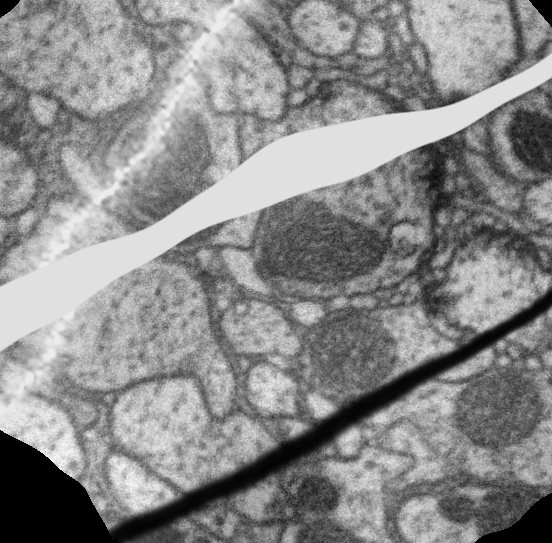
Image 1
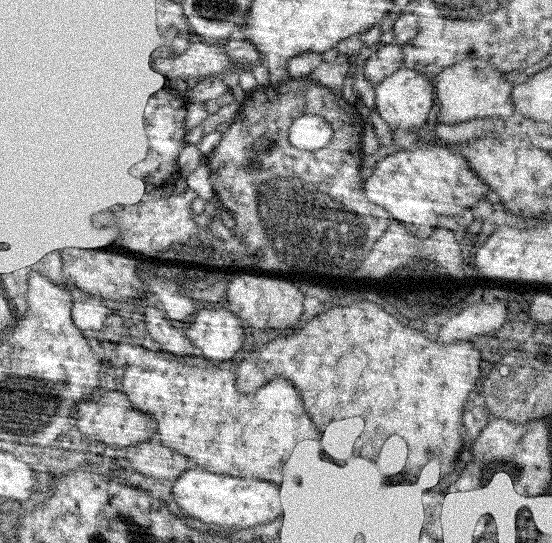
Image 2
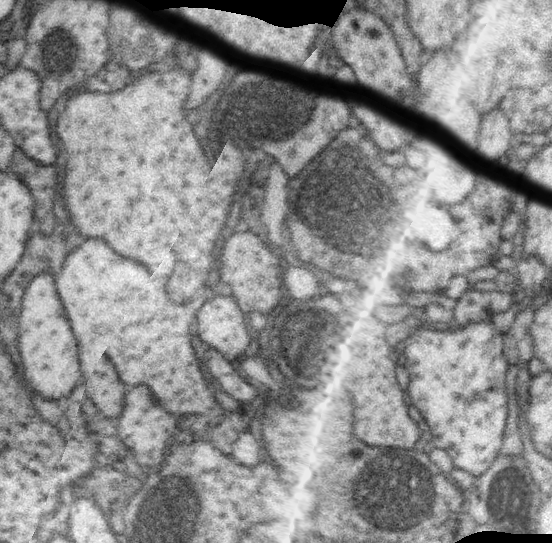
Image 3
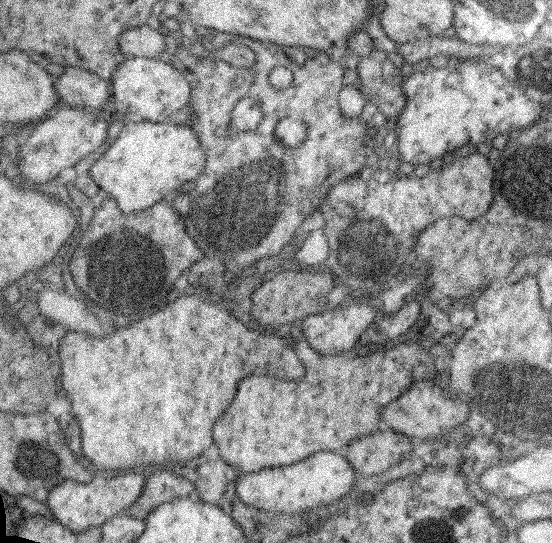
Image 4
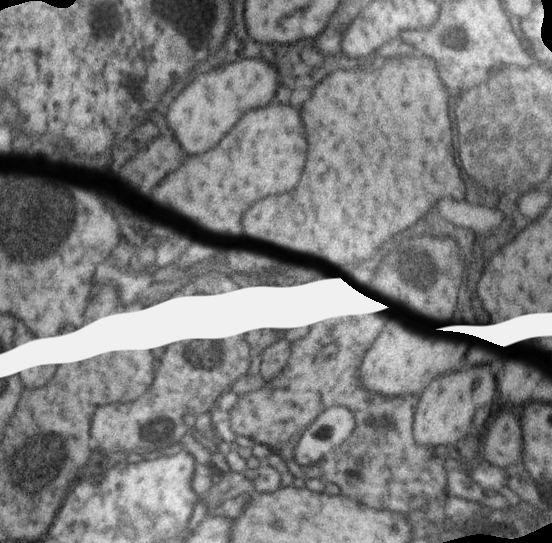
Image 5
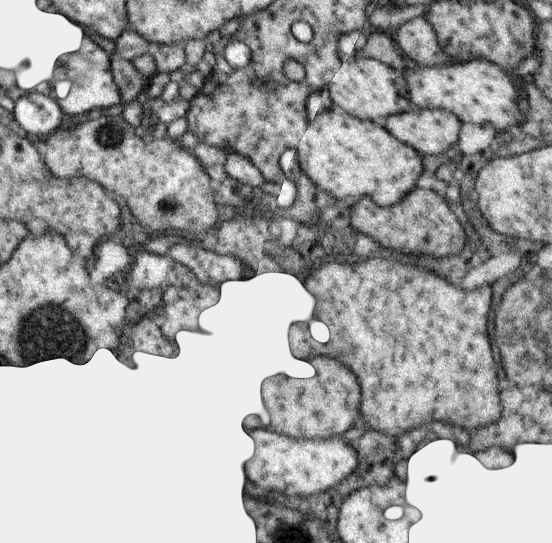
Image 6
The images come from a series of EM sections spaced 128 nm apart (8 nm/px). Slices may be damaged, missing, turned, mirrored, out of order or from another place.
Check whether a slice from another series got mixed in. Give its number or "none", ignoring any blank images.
none

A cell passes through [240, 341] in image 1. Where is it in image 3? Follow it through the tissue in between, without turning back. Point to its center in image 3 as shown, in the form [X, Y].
[254, 274]

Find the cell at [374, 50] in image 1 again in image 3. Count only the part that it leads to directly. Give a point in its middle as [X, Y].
[494, 138]

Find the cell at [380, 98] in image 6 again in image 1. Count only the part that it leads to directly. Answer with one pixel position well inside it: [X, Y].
[325, 29]

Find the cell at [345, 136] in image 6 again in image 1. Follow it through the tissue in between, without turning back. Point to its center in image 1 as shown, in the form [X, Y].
[245, 73]

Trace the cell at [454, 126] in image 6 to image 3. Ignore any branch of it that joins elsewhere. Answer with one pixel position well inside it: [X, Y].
[361, 41]

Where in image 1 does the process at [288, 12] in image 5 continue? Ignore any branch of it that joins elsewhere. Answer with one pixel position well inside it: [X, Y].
[33, 439]

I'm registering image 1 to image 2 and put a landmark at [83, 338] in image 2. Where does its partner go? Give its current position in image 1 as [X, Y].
[338, 453]

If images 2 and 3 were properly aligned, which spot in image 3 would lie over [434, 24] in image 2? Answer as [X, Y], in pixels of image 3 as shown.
[522, 94]

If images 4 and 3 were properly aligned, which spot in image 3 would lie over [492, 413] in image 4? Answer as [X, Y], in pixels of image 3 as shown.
[158, 485]

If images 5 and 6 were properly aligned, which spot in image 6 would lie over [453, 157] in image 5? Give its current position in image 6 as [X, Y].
[486, 335]

